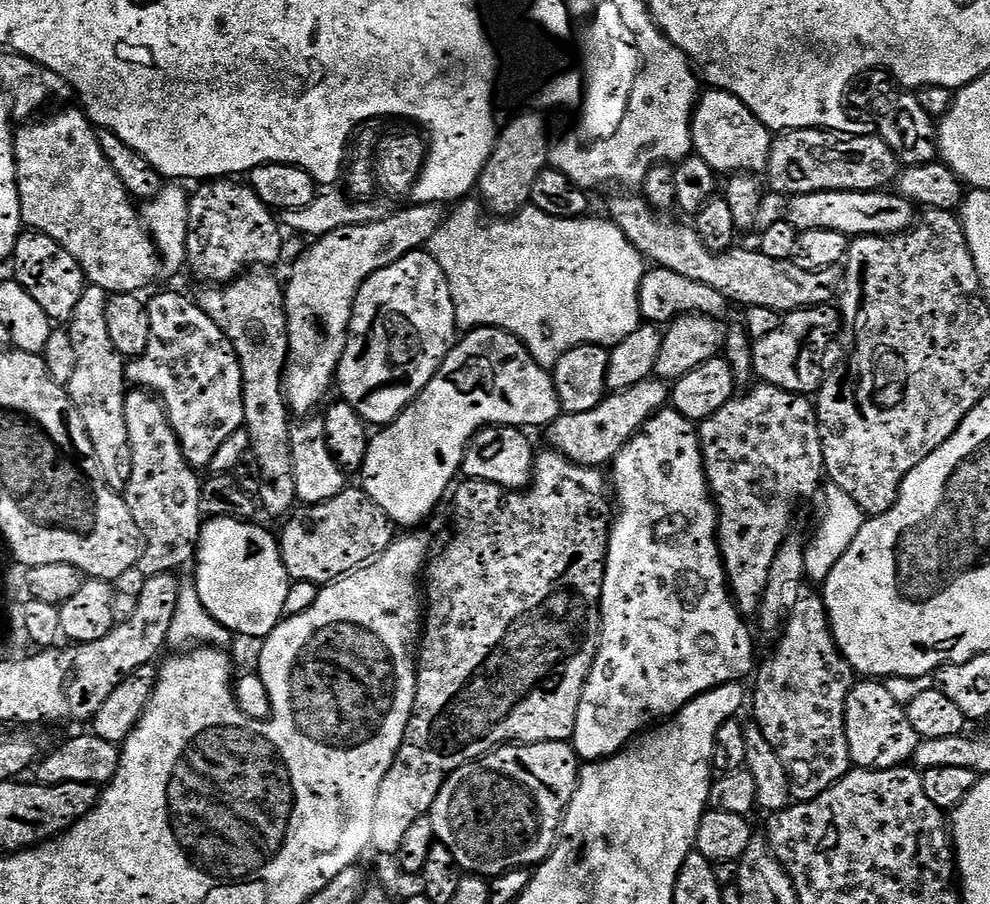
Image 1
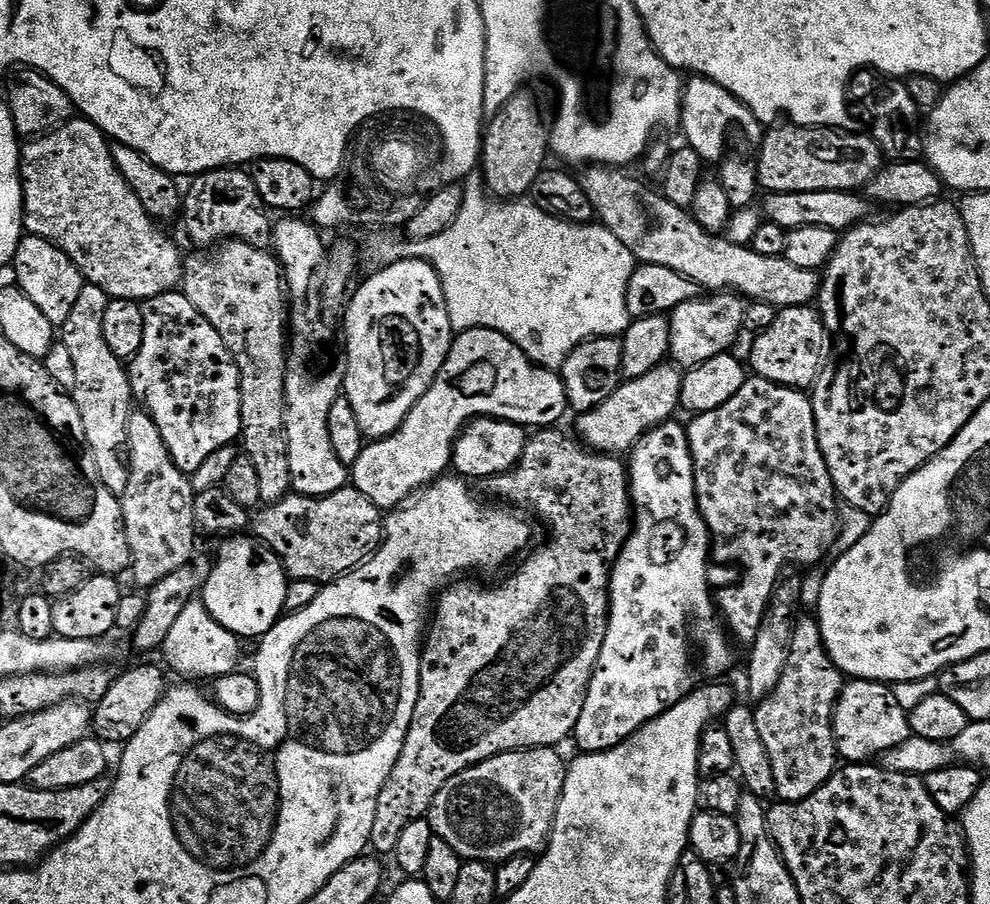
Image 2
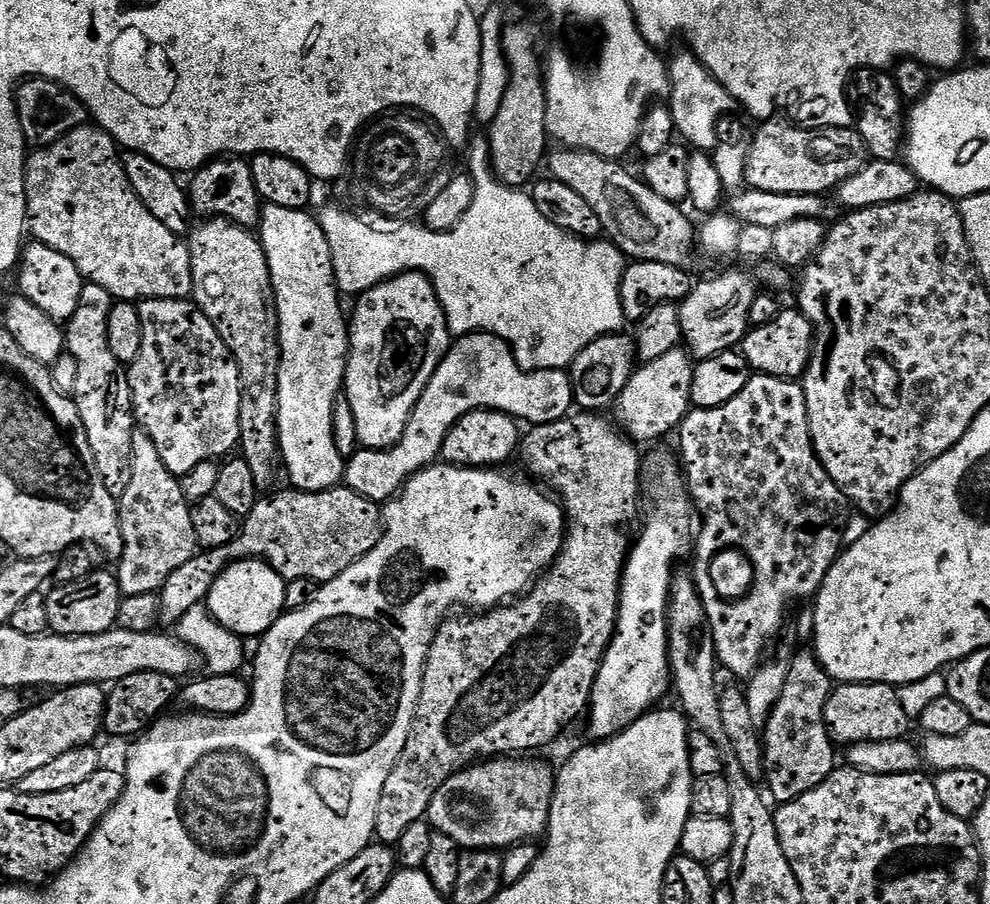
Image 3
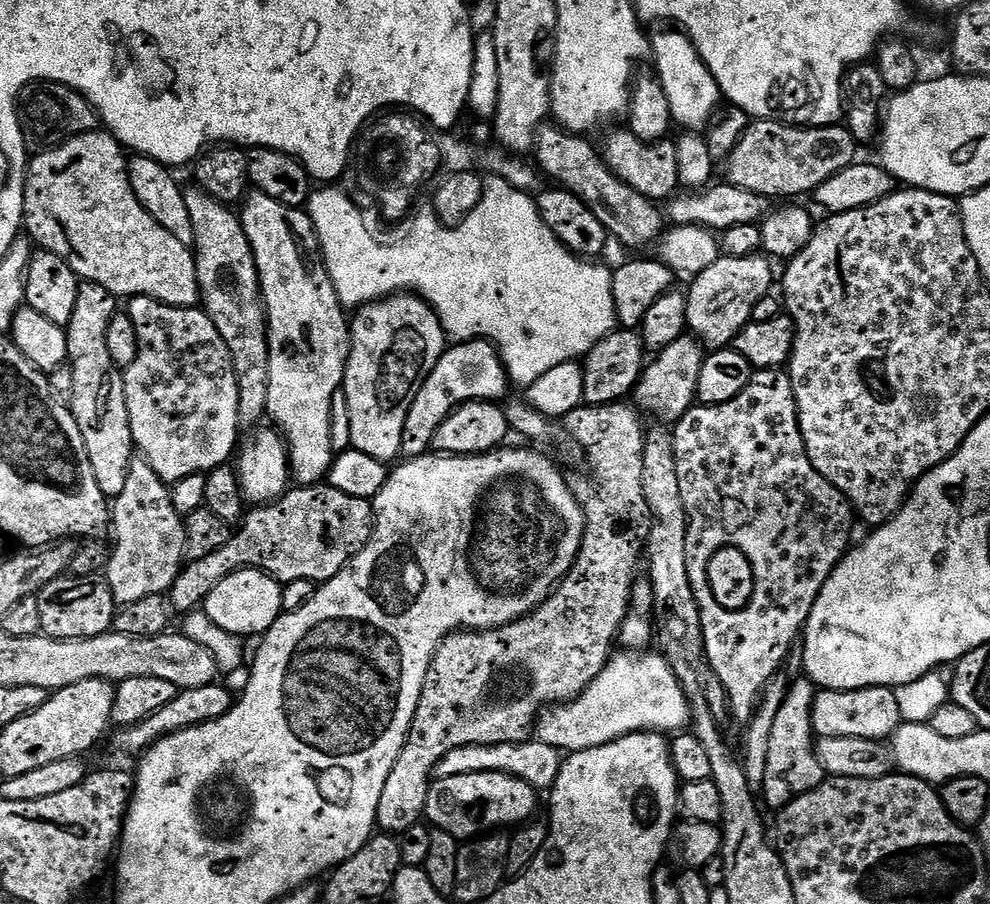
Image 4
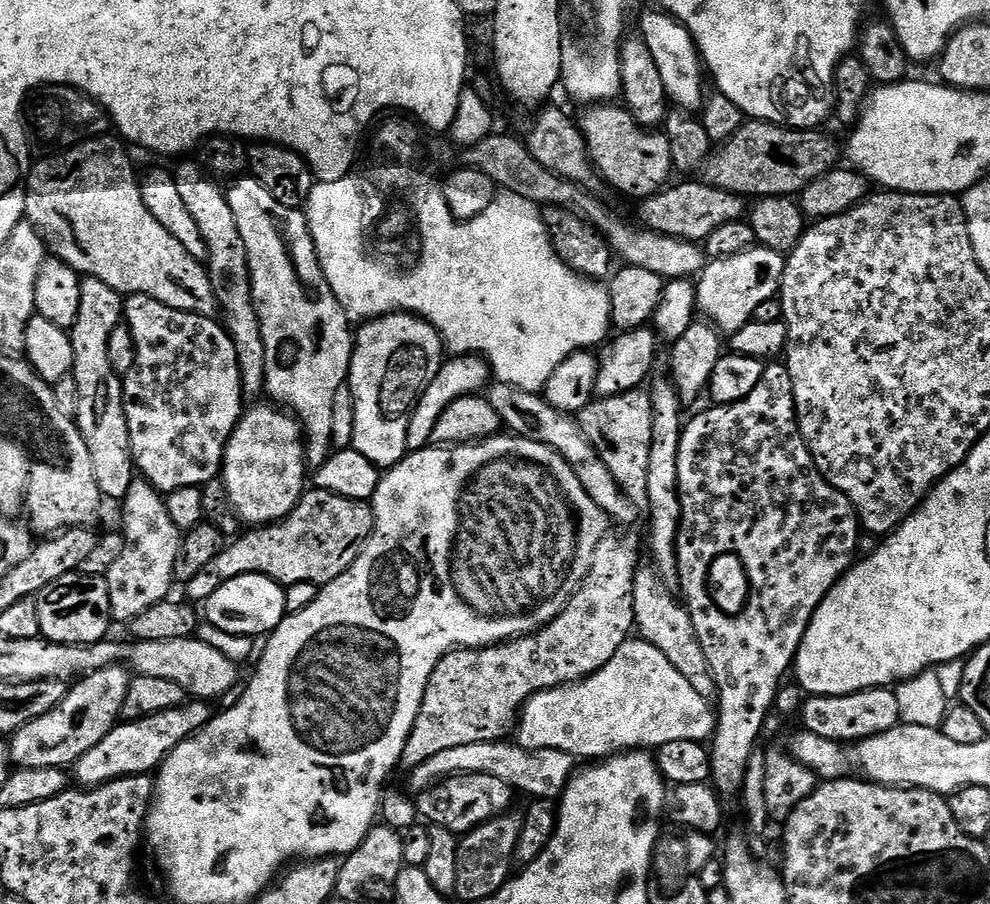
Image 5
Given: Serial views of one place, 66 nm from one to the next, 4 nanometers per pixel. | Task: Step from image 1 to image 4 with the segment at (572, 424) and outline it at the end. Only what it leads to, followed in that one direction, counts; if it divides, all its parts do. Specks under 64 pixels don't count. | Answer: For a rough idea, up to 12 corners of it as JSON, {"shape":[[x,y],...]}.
{"shape":[[666,346],[634,389],[641,413],[680,420],[697,403],[705,349]]}

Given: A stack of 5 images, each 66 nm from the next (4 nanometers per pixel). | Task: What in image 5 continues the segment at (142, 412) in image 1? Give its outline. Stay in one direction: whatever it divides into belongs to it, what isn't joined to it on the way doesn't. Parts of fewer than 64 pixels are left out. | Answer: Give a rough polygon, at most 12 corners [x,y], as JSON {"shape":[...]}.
{"shape":[[133,479],[106,577],[113,621],[169,599],[182,533]]}

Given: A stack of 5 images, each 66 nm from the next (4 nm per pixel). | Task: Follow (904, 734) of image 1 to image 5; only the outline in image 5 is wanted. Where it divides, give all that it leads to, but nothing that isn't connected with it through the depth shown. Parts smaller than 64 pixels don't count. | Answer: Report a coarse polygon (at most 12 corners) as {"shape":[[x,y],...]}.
{"shape":[[891,687],[807,697],[803,731],[859,742],[901,723]]}

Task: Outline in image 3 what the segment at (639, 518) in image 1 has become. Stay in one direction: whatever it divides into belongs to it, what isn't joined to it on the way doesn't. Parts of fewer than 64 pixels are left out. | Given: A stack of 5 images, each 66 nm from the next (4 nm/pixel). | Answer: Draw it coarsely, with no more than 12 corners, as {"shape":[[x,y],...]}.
{"shape":[[677,453],[642,464],[652,513],[620,580],[586,712],[611,740],[669,695],[668,589],[694,544]]}

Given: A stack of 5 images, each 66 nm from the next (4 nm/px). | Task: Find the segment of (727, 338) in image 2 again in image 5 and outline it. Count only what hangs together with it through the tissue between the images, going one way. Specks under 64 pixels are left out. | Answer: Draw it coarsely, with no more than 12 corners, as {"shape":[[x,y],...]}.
{"shape":[[753,246],[705,263],[696,307],[721,333],[777,299],[785,253]]}

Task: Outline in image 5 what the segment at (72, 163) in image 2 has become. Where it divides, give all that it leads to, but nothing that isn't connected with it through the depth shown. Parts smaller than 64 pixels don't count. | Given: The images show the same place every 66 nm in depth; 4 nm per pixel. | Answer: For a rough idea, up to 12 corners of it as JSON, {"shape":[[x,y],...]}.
{"shape":[[115,135],[31,165],[51,255],[215,317],[207,267],[146,210]]}

